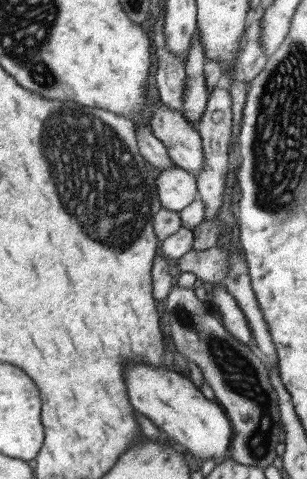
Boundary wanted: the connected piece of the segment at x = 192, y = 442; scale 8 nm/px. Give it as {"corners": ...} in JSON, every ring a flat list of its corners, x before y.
{"corners":[[131,366,131,368,127,368,127,372,125,372,127,380,125,382,127,382,127,396,129,396,131,406,139,414,143,414,147,420,151,420,159,428,159,431,178,448,185,448,185,452,191,454,195,460,203,462,209,458,209,460,217,462,228,457,227,448,229,442,231,442,232,430,223,409,215,400,208,400,203,397,190,379,164,368,164,366,163,370,151,370,149,366]]}

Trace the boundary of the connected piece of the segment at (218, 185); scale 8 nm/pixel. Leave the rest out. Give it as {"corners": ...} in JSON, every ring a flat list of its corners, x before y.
{"corners":[[219,81,207,95,207,102,203,109,203,114,199,122,196,124,196,131,201,139,201,147,203,147,203,168,201,172,195,175,195,190,197,196,204,205,203,221,215,219,217,217,217,209,221,205,223,193,225,193,225,179,227,174,227,149,231,134,231,97,229,96,226,85]]}

